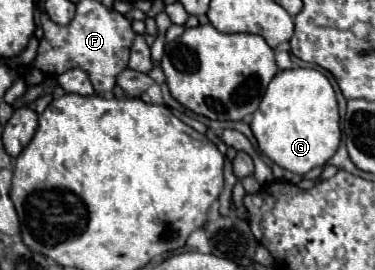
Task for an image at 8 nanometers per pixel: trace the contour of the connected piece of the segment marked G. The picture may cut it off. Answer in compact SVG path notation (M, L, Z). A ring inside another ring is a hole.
M309 67L279 71L271 79L259 109L253 113L251 131L259 151L291 173L303 175L313 167L325 165L341 143L337 99L329 79Z

